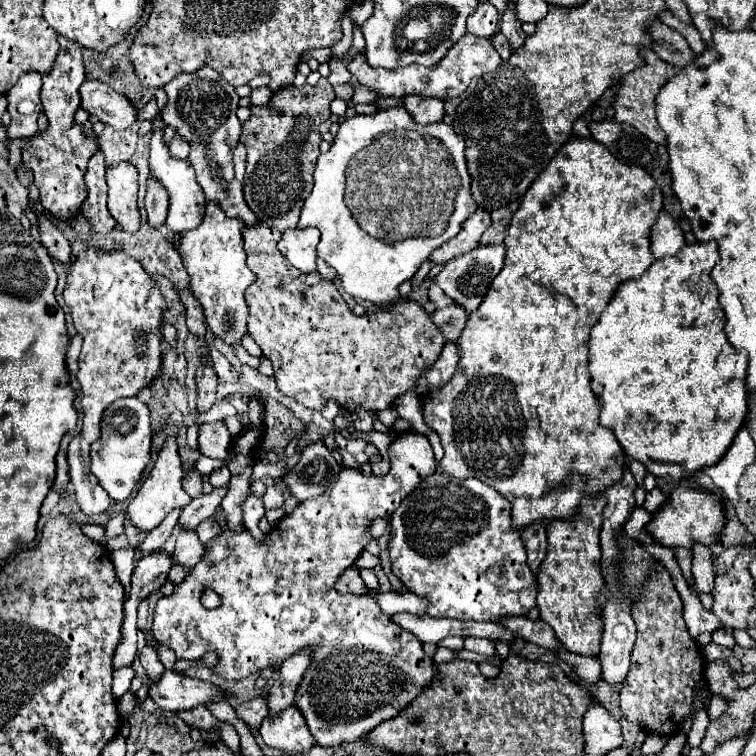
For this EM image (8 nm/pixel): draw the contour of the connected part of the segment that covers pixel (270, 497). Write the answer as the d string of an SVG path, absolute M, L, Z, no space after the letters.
M268 487L266 493L262 495L264 499L264 507L266 509L274 509L274 507L282 507L284 505L284 493L278 487Z

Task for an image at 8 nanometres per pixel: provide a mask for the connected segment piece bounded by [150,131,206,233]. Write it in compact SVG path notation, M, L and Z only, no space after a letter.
M156 131L152 135L152 151L150 151L150 171L152 177L156 181L160 181L168 193L170 193L170 211L168 211L168 219L166 225L172 233L184 233L190 229L196 229L196 225L200 225L200 221L204 219L204 193L196 183L194 177L194 169L188 165L188 161L178 161L172 159L168 153L168 147L162 143L162 131Z

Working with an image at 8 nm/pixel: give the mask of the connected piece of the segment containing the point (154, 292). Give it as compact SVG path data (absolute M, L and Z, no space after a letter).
M90 247L80 251L76 259L68 265L64 301L70 309L76 331L84 337L80 353L80 371L78 381L82 387L82 407L84 407L84 425L82 431L68 445L68 465L70 465L70 485L76 495L76 501L86 515L106 513L110 507L110 497L98 485L96 477L90 471L90 445L100 437L100 419L104 409L120 397L134 397L140 389L148 387L162 367L162 313L168 309L166 299L162 297L156 281L144 267L124 251L102 251Z

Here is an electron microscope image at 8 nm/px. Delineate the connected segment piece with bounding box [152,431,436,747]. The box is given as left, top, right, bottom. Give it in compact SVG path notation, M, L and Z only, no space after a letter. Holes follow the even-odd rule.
M404 433L396 437L390 445L390 463L392 469L384 477L366 477L358 469L342 469L336 485L328 493L300 503L294 513L284 515L284 519L266 535L266 541L256 541L248 531L230 531L224 521L224 511L216 511L216 519L222 523L220 537L212 539L206 547L206 555L198 565L194 565L188 577L176 585L174 593L160 597L154 609L152 635L160 645L170 647L178 659L196 661L208 651L220 655L214 671L224 679L244 679L254 671L264 667L280 667L284 657L310 647L314 659L304 675L302 685L296 691L296 707L306 717L308 729L314 735L316 743L322 747L334 747L344 741L354 741L364 733L370 733L376 725L386 719L400 715L400 709L406 709L424 689L434 681L434 663L424 653L422 643L412 637L412 633L392 625L390 615L382 613L378 603L372 597L358 595L340 595L334 589L340 573L348 569L364 545L372 539L370 523L376 517L388 519L400 501L436 471L436 461L432 445L426 435ZM200 587L214 589L222 605L216 609L206 609L200 603Z

